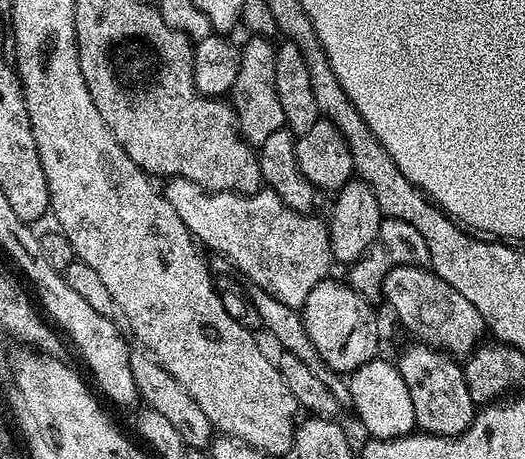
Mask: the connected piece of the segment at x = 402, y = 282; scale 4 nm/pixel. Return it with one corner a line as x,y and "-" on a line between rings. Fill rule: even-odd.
398,266
390,270
384,279
383,299
388,299
390,307
396,311
400,324
408,332
413,332
415,339
421,344
429,344
431,348
439,348
450,356
467,358
485,339
486,329
482,314
474,310
473,304
450,282
427,267

